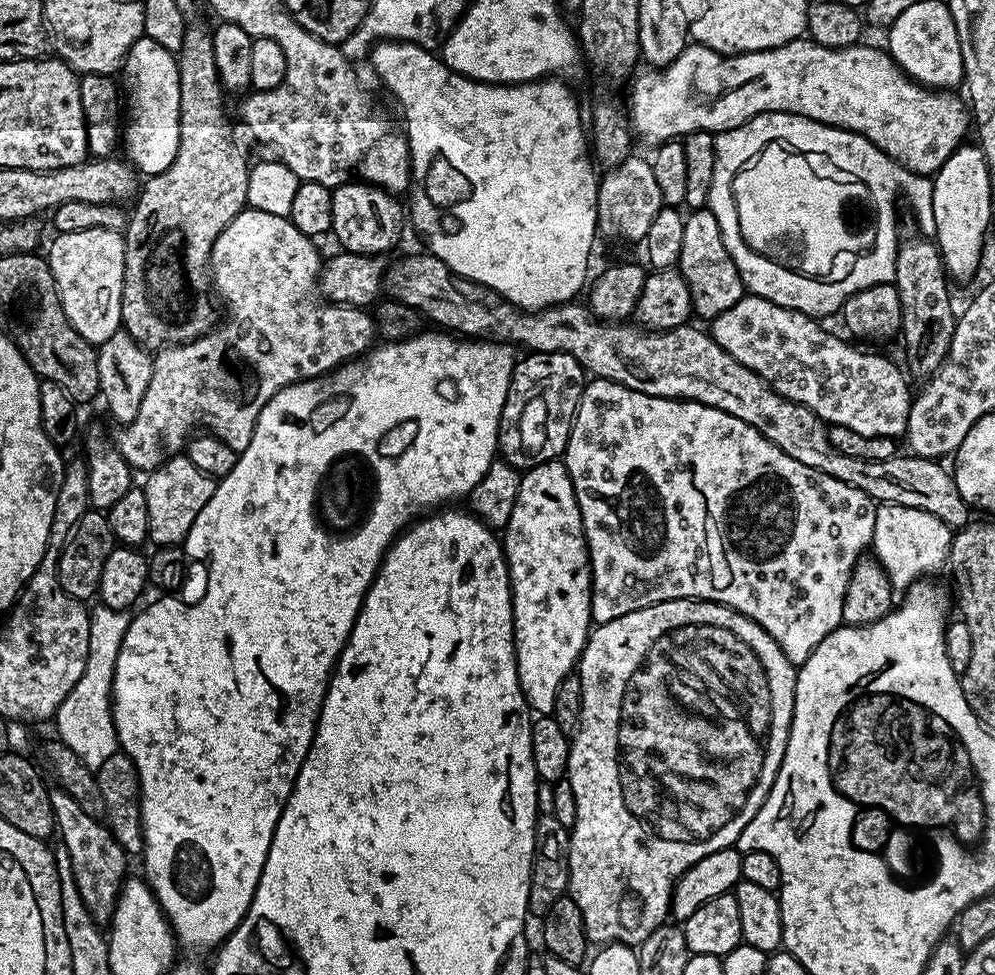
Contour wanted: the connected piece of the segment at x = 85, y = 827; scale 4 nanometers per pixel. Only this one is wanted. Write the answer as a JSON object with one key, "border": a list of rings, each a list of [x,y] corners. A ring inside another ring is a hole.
{"border":[[[56,786],[49,791],[48,797],[52,803],[52,809],[56,815],[56,832],[58,840],[66,844],[70,850],[71,861],[73,862],[74,880],[77,882],[82,902],[86,910],[90,912],[96,923],[100,926],[107,925],[112,919],[116,909],[116,899],[120,896],[120,887],[126,879],[124,871],[130,863],[129,857],[118,846],[113,838],[107,823],[96,820],[74,798],[63,788]]]}

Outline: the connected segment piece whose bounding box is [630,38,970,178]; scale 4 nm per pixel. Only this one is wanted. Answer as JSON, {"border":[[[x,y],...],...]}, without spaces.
{"border":[[[801,38],[799,40],[791,40],[777,48],[770,50],[762,50],[761,52],[738,52],[735,54],[725,54],[715,52],[706,46],[692,42],[687,48],[682,50],[682,54],[678,54],[678,58],[674,58],[672,64],[666,65],[659,70],[644,70],[640,77],[632,84],[632,108],[630,107],[630,127],[637,137],[640,136],[646,143],[651,146],[659,146],[665,144],[668,140],[683,138],[689,136],[691,132],[711,132],[719,134],[742,126],[746,121],[752,120],[755,116],[760,116],[763,112],[785,112],[786,114],[794,114],[795,116],[805,116],[811,120],[817,120],[819,124],[829,124],[835,128],[841,128],[847,132],[853,132],[859,136],[864,136],[870,142],[874,142],[874,146],[878,146],[878,150],[882,150],[891,160],[895,160],[897,164],[908,169],[909,172],[916,173],[917,177],[931,177],[939,168],[943,166],[950,154],[954,154],[954,150],[965,143],[966,136],[964,131],[970,128],[970,112],[966,107],[965,101],[960,100],[948,90],[933,90],[929,87],[923,87],[916,83],[895,63],[887,51],[883,47],[871,48],[867,42],[859,44],[851,44],[848,48],[827,48],[821,44],[815,44],[810,38]]]}

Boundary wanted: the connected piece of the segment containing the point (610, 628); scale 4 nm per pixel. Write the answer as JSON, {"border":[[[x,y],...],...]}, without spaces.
{"border":[[[671,600],[670,602],[658,602],[654,606],[646,606],[642,610],[634,610],[630,614],[622,614],[622,618],[614,618],[605,624],[596,624],[589,631],[584,652],[578,661],[578,675],[581,680],[582,694],[581,720],[579,728],[570,740],[572,749],[570,750],[570,758],[568,759],[568,774],[566,777],[574,790],[574,798],[578,802],[578,818],[570,830],[570,870],[568,871],[567,895],[571,896],[573,902],[578,906],[578,910],[582,910],[584,929],[589,941],[593,945],[603,946],[618,943],[639,946],[650,934],[654,933],[654,930],[658,930],[660,925],[663,925],[669,919],[672,907],[672,892],[676,889],[676,882],[683,876],[685,870],[690,866],[694,866],[694,862],[706,858],[715,851],[722,850],[723,848],[731,848],[739,841],[742,830],[746,830],[750,818],[754,818],[754,814],[758,814],[758,810],[768,796],[768,791],[772,788],[774,778],[780,769],[780,763],[784,757],[786,742],[788,741],[788,731],[792,725],[794,694],[796,693],[796,673],[797,669],[788,661],[786,654],[778,646],[778,642],[774,642],[774,638],[770,638],[770,634],[766,634],[766,630],[762,630],[762,626],[758,626],[750,618],[746,618],[741,612],[735,612],[733,608],[728,608],[725,604],[711,604],[708,600]]]}

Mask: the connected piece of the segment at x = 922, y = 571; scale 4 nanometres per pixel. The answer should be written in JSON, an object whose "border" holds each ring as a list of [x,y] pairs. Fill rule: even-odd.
{"border":[[[880,504],[874,518],[870,548],[875,559],[886,570],[893,589],[907,590],[917,580],[932,574],[928,572],[945,567],[953,535],[953,529],[926,510],[918,510],[914,506]]]}

